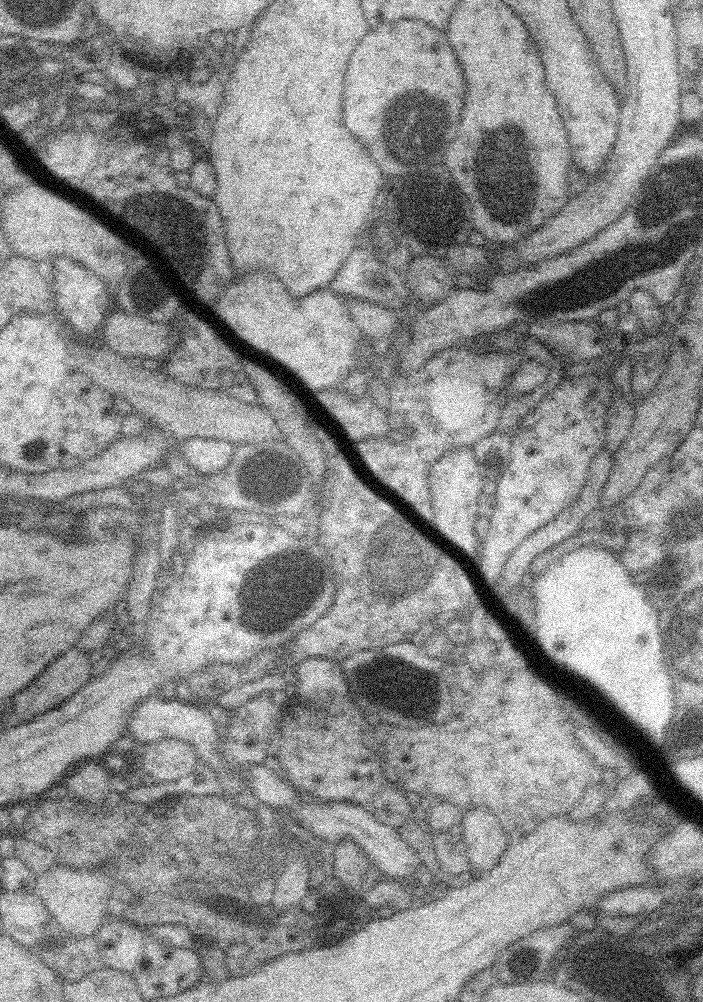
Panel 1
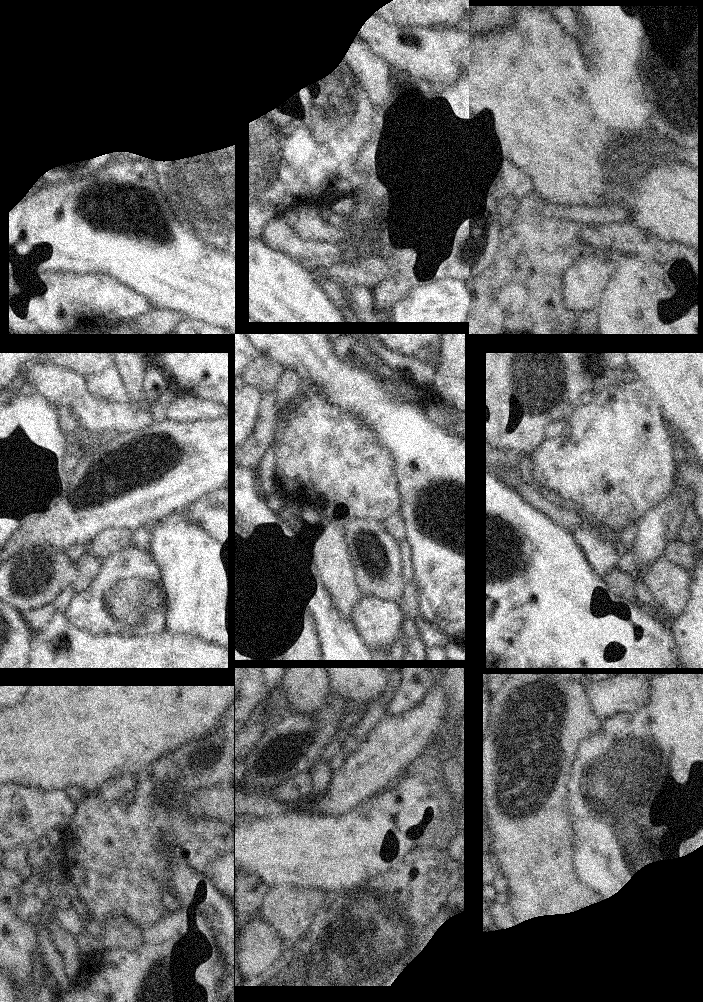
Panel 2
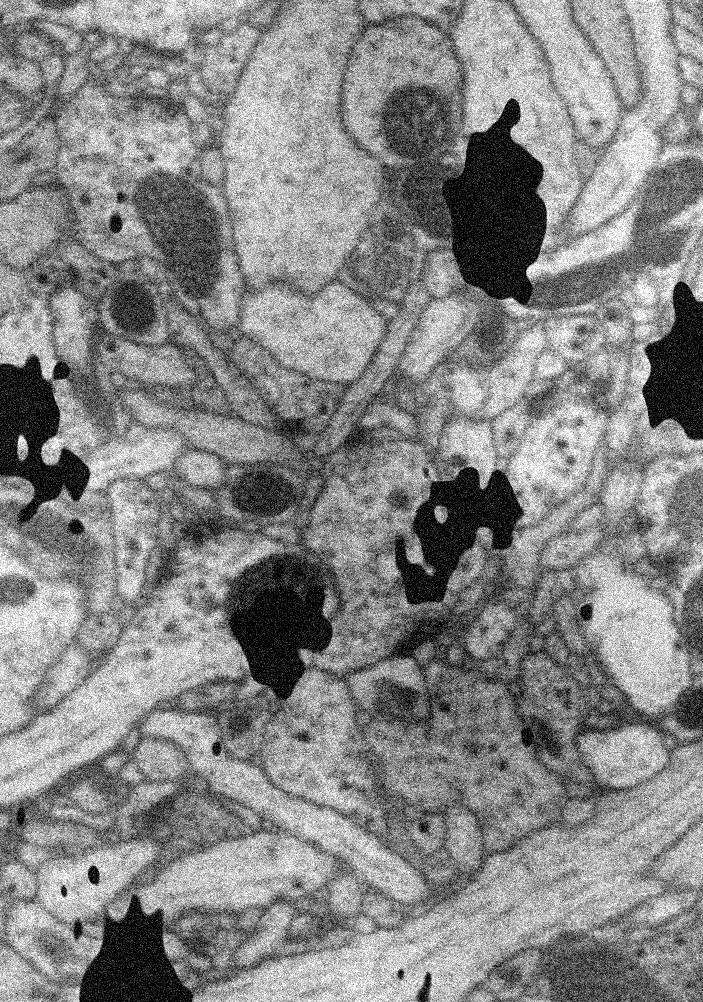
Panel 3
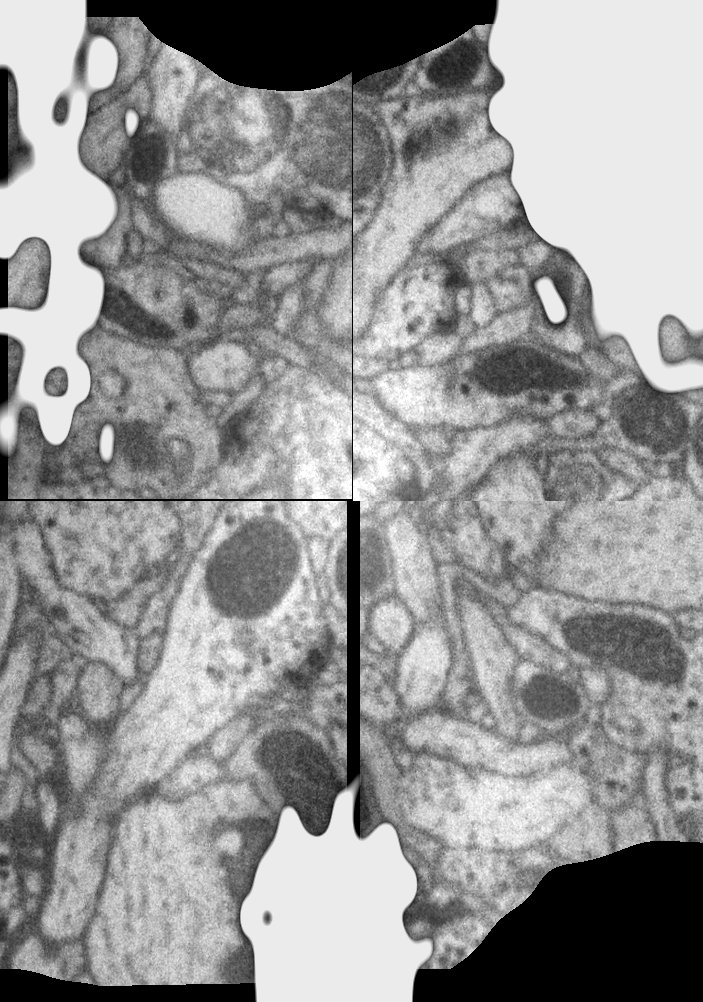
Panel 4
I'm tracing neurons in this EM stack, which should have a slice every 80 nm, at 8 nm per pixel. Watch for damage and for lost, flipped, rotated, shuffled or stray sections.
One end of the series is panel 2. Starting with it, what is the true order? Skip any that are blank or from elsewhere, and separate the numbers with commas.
2, 4, 3, 1

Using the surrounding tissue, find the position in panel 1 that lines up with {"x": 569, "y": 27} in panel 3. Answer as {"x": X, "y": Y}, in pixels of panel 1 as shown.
{"x": 564, "y": 32}

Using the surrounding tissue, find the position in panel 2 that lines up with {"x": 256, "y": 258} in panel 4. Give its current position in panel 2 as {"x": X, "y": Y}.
{"x": 352, "y": 227}

